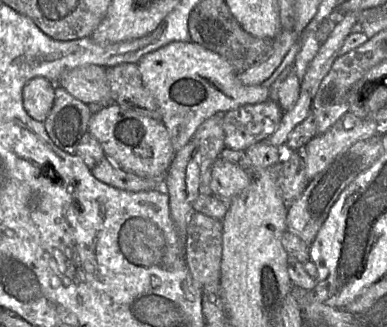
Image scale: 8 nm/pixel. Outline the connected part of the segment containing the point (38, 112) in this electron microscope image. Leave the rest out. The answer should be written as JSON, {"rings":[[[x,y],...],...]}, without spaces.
{"rings":[[[43,77],[29,80],[23,87],[23,105],[27,113],[37,121],[44,122],[55,97],[56,85]]]}

